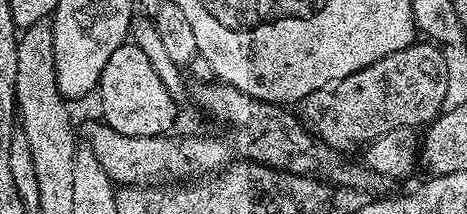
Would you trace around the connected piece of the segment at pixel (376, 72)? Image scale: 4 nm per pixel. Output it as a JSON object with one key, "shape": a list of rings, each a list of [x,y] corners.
{"shape":[[[416,40],[401,52],[393,52],[389,56],[337,80],[332,86],[317,88],[313,92],[309,92],[309,96],[305,96],[303,101],[298,103],[297,115],[304,128],[313,137],[332,146],[335,150],[348,152],[347,150],[353,149],[354,146],[366,147],[375,139],[394,130],[426,127],[444,112],[446,79],[447,68],[442,49],[430,41]]]}

